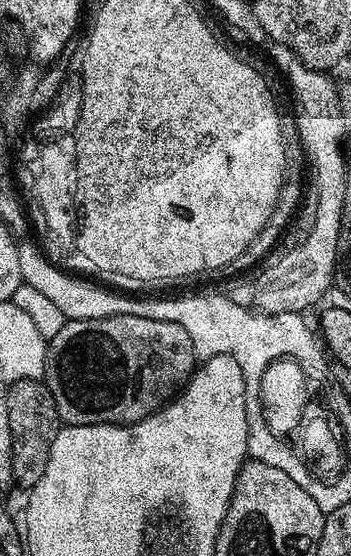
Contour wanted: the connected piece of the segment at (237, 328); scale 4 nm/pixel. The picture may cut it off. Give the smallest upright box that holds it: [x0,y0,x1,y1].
[17,242,303,373]

